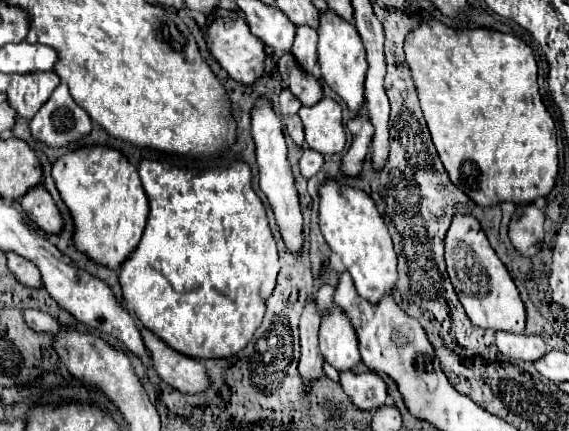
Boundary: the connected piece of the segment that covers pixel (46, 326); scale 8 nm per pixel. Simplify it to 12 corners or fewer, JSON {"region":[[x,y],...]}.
{"region":[[25,310],[25,322],[35,332],[57,334],[59,324],[49,314]]}

